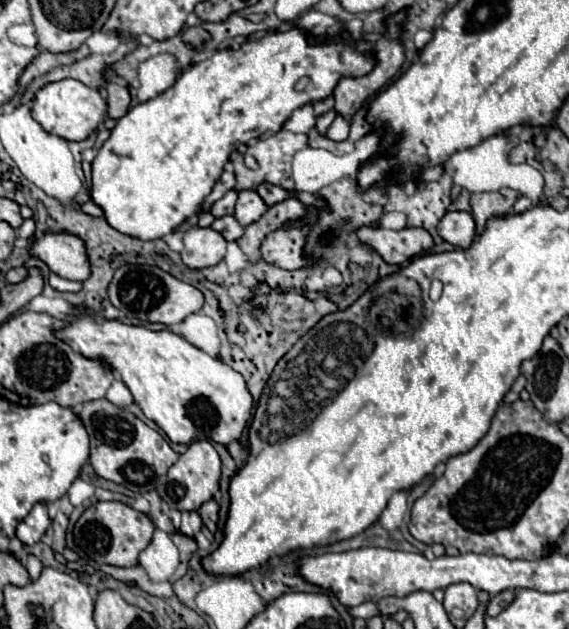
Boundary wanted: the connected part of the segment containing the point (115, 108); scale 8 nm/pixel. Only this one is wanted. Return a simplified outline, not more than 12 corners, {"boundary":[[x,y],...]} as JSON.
{"boundary":[[109,83],[107,115],[121,119],[131,103],[129,89]]}

